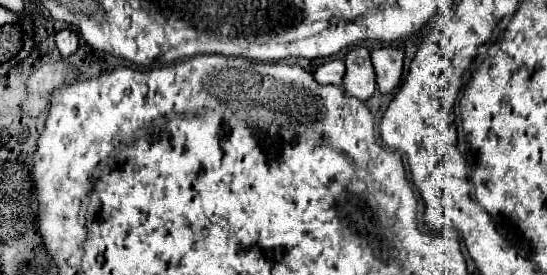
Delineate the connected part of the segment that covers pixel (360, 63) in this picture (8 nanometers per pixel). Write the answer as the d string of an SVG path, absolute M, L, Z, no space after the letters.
M359 46L347 54L343 90L347 96L357 98L361 102L365 102L373 96L373 92L375 92L375 70L373 70L367 48Z

